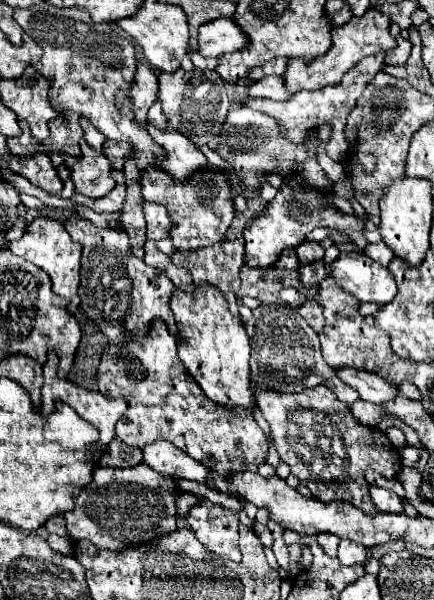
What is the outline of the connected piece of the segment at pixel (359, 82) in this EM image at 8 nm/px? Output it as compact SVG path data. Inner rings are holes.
M355 66L353 70L349 70L345 74L345 78L341 80L339 86L327 86L323 90L317 92L297 92L293 94L289 100L285 102L275 102L275 100L245 100L243 104L261 112L271 114L273 118L277 118L281 122L281 126L285 128L285 136L291 140L301 140L305 130L309 128L319 128L323 124L331 126L331 138L329 138L329 146L327 146L327 156L335 162L343 162L347 152L349 152L349 142L345 138L345 126L347 126L347 116L353 112L357 98L361 96L361 92L365 90L365 86L375 78L375 74L379 74L383 70L383 66Z

